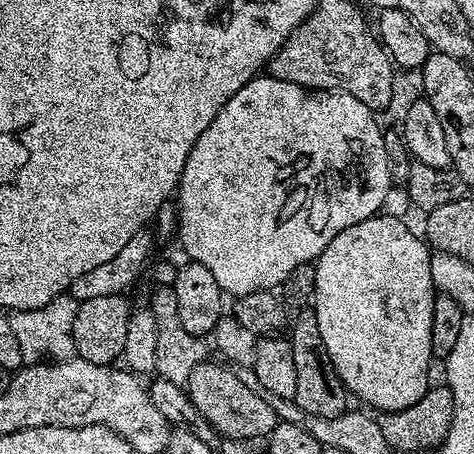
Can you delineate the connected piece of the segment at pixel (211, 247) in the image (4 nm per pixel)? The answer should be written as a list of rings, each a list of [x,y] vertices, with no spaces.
[[[256,76],[242,86],[239,91],[224,106],[221,112],[217,112],[217,116],[209,124],[209,128],[205,128],[205,132],[201,132],[201,136],[197,136],[197,144],[193,144],[193,152],[189,152],[189,160],[185,160],[185,168],[179,177],[179,185],[177,187],[177,209],[178,209],[178,231],[177,242],[183,245],[183,250],[188,255],[190,261],[205,264],[205,268],[209,268],[209,272],[213,272],[213,280],[217,280],[220,290],[227,296],[238,296],[248,294],[249,292],[257,292],[258,290],[274,291],[285,280],[285,276],[289,276],[289,272],[293,272],[293,268],[297,268],[306,262],[314,263],[319,257],[319,253],[329,244],[329,240],[333,240],[333,236],[337,236],[341,232],[345,232],[345,228],[353,228],[353,224],[361,224],[361,220],[369,220],[380,213],[382,201],[385,194],[393,187],[393,181],[390,176],[389,159],[385,152],[385,143],[382,139],[383,130],[381,126],[375,123],[376,115],[366,106],[361,104],[361,100],[357,100],[348,94],[340,94],[338,90],[316,90],[314,92],[306,90],[304,86],[298,86],[292,82],[285,80],[277,80],[270,76]]]

